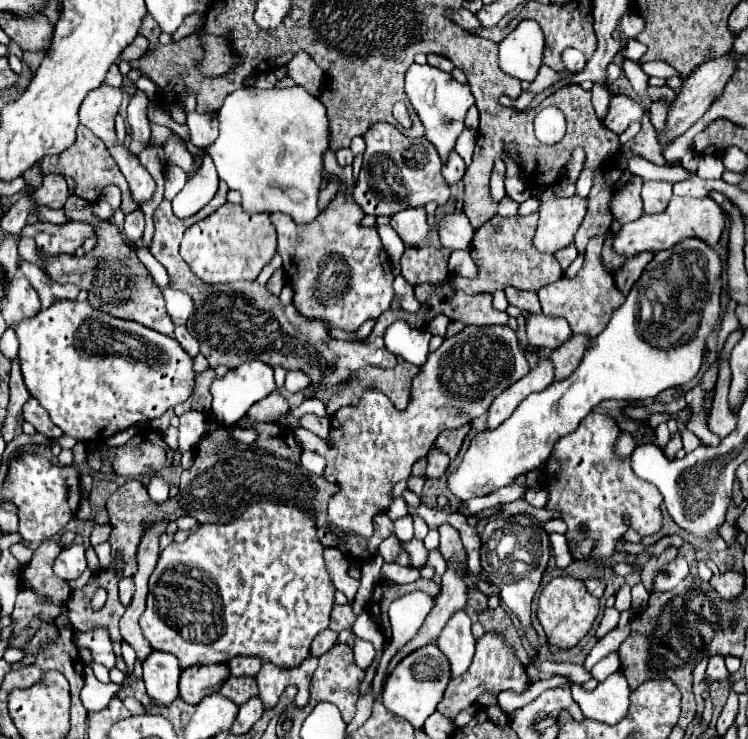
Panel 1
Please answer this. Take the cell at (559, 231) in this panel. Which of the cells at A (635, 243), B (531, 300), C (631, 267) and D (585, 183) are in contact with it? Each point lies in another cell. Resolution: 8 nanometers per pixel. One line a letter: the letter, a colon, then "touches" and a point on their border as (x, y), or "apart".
A: apart
B: apart
C: apart
D: touches (580, 196)

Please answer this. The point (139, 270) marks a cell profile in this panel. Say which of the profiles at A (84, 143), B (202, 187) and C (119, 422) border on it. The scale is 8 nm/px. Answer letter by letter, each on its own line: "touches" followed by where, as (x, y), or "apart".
A: touches (81, 197)
B: apart
C: touches (127, 319)

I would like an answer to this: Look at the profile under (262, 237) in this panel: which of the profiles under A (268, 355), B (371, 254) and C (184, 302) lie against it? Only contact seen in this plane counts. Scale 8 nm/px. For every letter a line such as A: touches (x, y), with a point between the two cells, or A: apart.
A: touches (188, 264)
B: touches (276, 232)
C: apart

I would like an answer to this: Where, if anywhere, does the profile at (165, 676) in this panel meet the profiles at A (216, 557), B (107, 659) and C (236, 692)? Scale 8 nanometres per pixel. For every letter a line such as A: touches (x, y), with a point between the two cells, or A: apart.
A: touches (172, 654)
B: apart
C: apart

